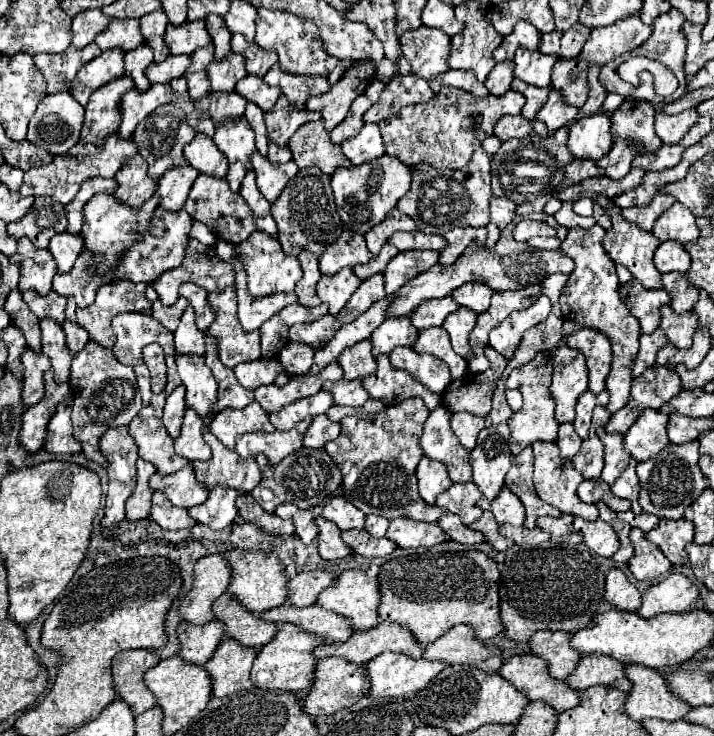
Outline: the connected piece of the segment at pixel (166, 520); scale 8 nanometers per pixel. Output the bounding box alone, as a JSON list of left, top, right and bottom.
[150,491,196,531]

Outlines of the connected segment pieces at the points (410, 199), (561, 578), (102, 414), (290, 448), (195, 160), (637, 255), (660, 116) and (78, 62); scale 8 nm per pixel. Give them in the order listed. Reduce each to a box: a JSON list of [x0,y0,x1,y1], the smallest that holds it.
[[398,147,490,235],[500,543,628,641],[70,341,142,467],[236,417,312,465],[184,133,228,177],[596,195,662,289],[656,109,698,145],[34,43,102,93]]

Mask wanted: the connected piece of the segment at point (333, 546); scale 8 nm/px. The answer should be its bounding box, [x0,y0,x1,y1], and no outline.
[316,517,352,559]

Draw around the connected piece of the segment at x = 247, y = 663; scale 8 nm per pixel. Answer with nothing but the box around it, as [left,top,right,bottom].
[204,637,258,697]

